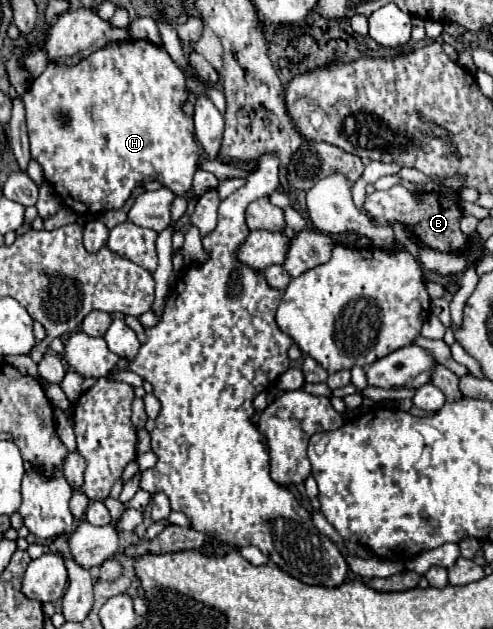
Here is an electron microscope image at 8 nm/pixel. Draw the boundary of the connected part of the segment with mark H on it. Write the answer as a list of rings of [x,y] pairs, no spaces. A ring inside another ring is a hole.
[[[126,40],[94,52],[72,68],[48,64],[22,100],[26,106],[32,160],[42,166],[44,178],[54,186],[62,204],[76,214],[86,216],[122,208],[130,192],[142,186],[144,180],[158,180],[178,196],[190,190],[200,146],[194,136],[194,122],[182,110],[188,102],[186,72],[162,46],[148,40]],[[60,112],[70,118],[64,126],[60,124]]]

